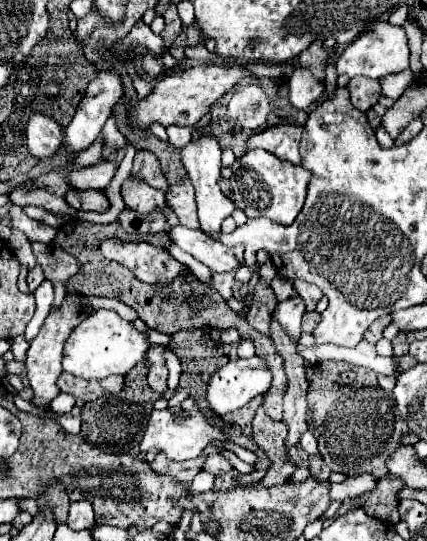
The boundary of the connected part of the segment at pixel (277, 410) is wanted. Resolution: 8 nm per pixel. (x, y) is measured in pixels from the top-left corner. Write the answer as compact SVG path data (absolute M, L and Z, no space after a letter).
M71 220L65 222L57 228L57 236L53 242L57 242L65 252L69 252L73 258L77 258L79 262L79 272L67 280L65 290L69 294L81 294L81 296L105 296L105 298L117 298L121 302L125 302L127 306L131 306L139 318L151 328L157 330L161 334L175 334L179 330L189 330L189 328L237 328L237 332L241 334L243 340L251 340L255 342L257 348L257 356L263 358L267 362L267 368L273 374L273 382L271 388L265 392L265 412L273 418L273 420L281 420L281 404L283 404L283 392L287 388L287 376L285 376L285 368L283 368L283 356L277 352L273 340L269 336L261 336L243 316L235 314L225 298L207 282L201 282L189 268L185 274L179 274L173 282L167 284L147 284L141 282L133 276L131 270L127 270L125 266L107 260L101 250L99 244L107 238L119 238L123 241L141 241L149 242L157 248L169 248L171 240L167 236L167 232L159 232L159 234L127 234L119 222L115 224L91 224L91 222L81 222L81 220Z

